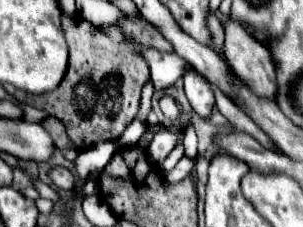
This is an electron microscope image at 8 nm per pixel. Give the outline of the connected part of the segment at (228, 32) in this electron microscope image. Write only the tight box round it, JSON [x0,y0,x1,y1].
[225,17,277,97]

